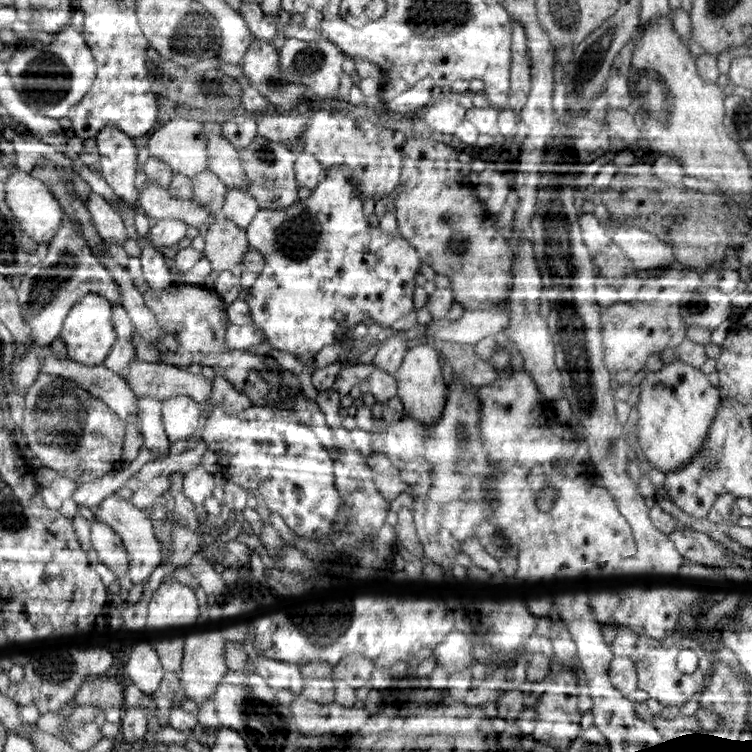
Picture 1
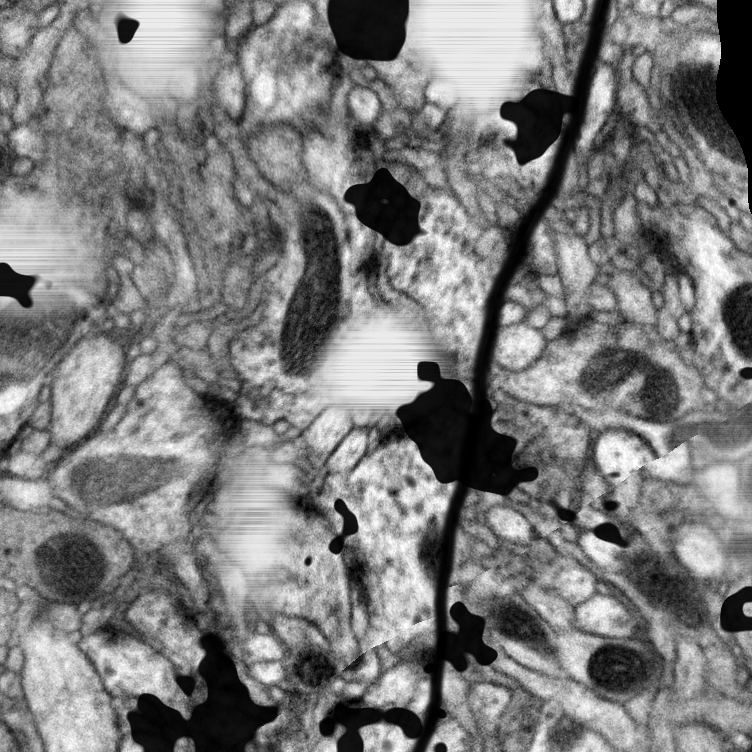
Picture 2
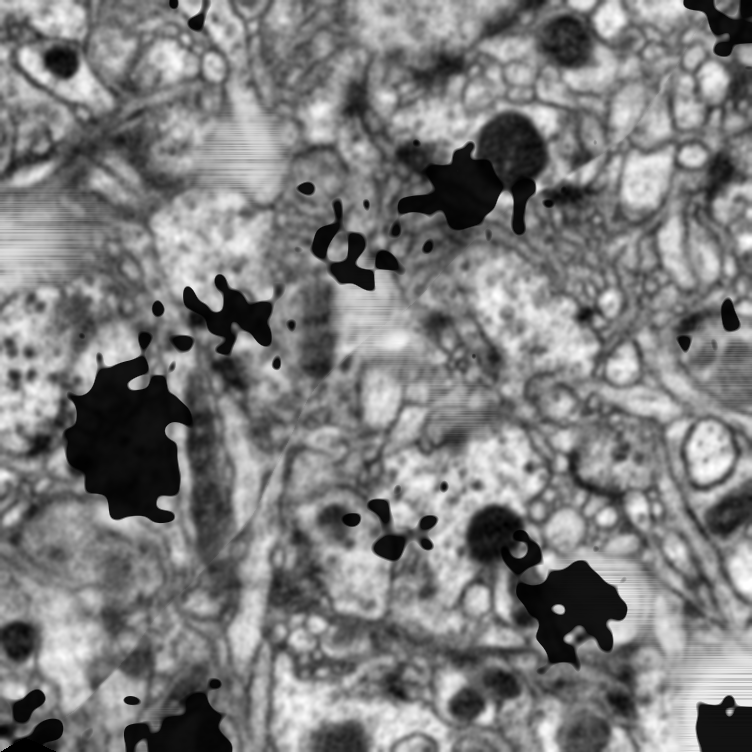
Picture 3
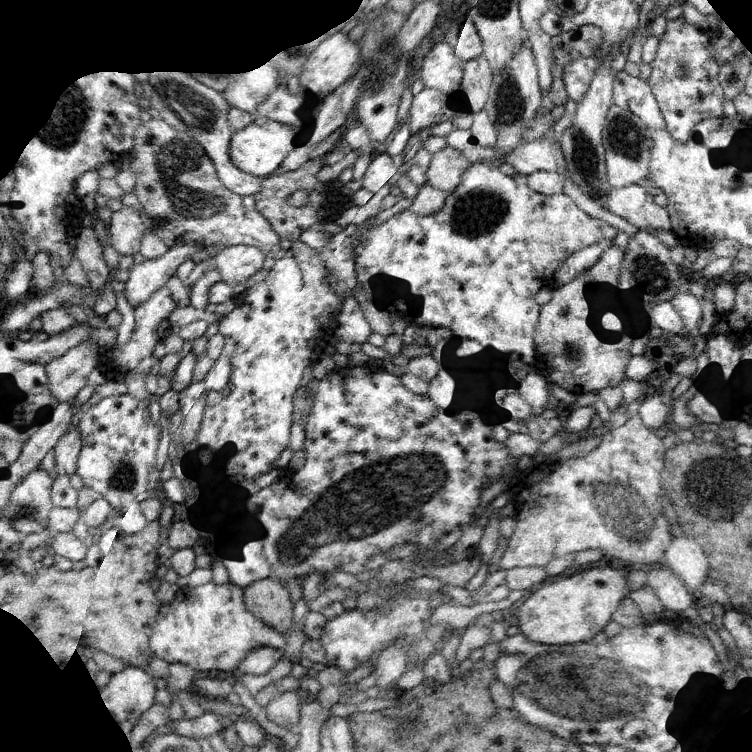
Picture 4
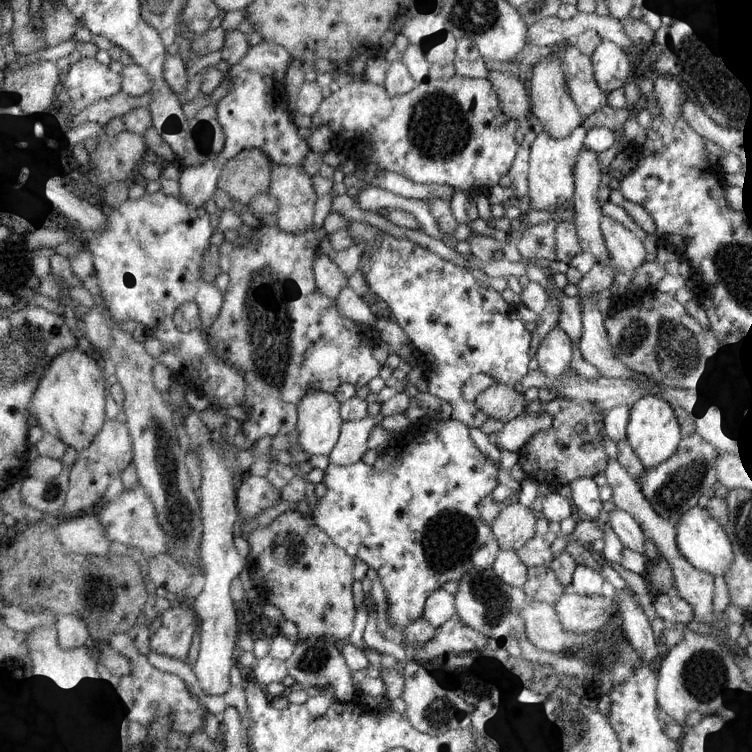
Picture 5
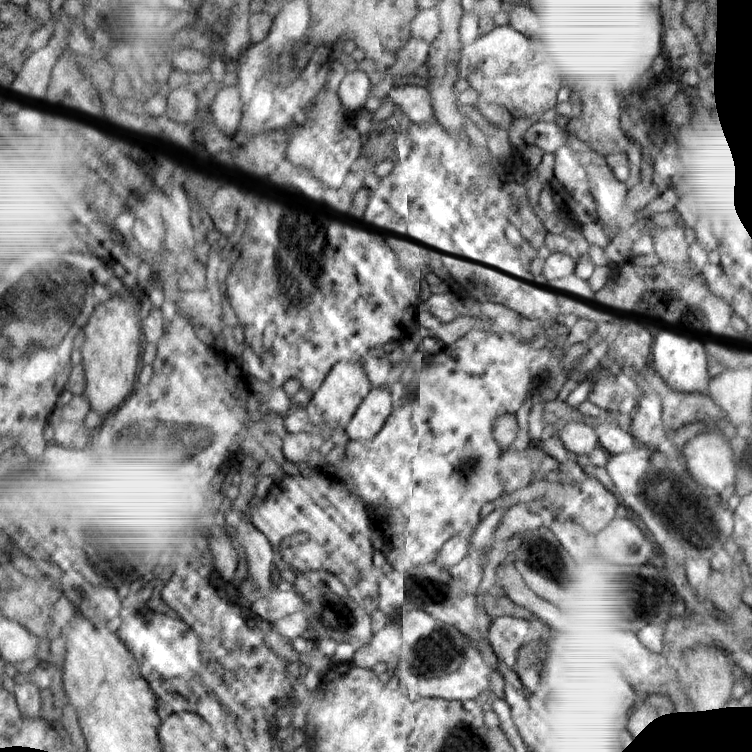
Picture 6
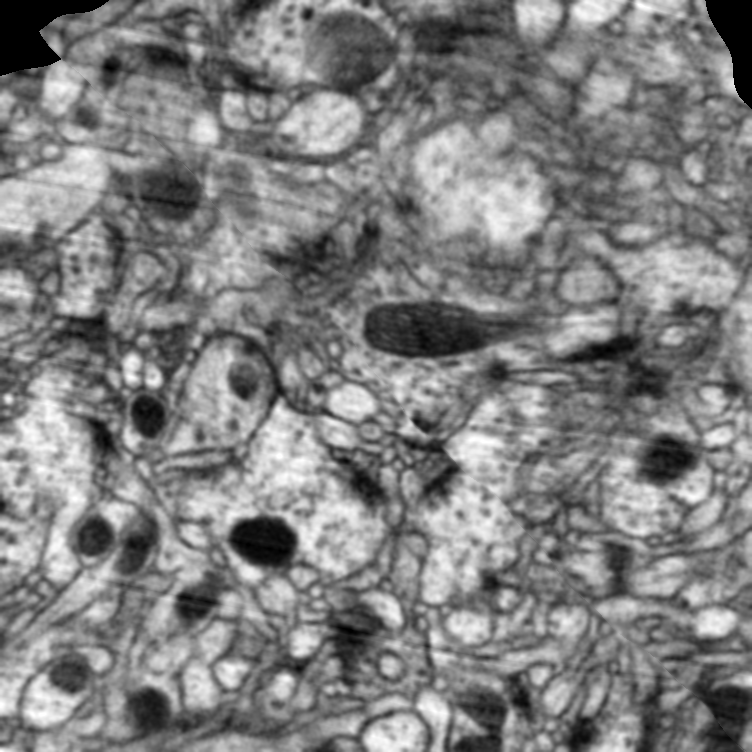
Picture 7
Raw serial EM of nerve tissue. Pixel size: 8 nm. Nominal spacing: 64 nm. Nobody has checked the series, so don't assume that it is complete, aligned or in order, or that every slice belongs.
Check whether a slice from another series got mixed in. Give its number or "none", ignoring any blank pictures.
none

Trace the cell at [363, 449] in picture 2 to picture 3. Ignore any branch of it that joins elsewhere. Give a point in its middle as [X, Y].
[409, 425]

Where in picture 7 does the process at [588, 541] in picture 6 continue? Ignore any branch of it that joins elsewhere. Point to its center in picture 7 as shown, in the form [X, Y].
[214, 643]

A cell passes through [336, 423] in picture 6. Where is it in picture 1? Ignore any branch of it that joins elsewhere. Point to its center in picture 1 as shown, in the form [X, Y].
[421, 385]

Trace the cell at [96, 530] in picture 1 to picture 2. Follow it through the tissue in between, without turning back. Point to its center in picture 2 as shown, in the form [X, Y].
[635, 302]

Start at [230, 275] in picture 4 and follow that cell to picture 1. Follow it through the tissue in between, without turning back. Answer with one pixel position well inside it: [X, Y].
[180, 415]

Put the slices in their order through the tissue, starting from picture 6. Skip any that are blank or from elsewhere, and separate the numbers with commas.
6, 2, 4, 7, 5, 3, 1

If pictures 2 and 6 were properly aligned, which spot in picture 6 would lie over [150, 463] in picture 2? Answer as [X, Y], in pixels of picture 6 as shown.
[183, 429]

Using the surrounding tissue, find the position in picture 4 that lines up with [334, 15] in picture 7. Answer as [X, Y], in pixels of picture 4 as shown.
[609, 714]

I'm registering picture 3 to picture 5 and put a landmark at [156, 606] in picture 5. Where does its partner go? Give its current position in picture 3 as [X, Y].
[171, 591]

